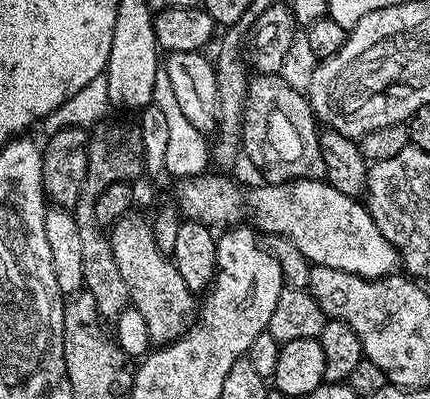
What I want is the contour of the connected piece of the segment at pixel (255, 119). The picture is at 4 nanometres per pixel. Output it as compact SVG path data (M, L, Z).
M261 73L252 76L247 83L247 104L244 107L243 113L243 130L242 130L242 152L247 153L247 157L252 161L255 168L259 169L263 175L262 180L266 184L270 185L284 185L288 184L293 180L322 180L327 174L327 168L325 167L325 161L322 158L321 145L320 145L320 134L321 129L315 119L315 113L311 109L311 102L302 92L299 93L290 85L287 81L282 81L282 76L274 73Z

